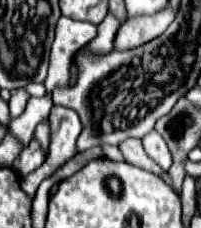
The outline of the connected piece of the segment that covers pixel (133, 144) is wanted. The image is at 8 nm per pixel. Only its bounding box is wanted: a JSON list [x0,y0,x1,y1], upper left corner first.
[120,139,164,175]

